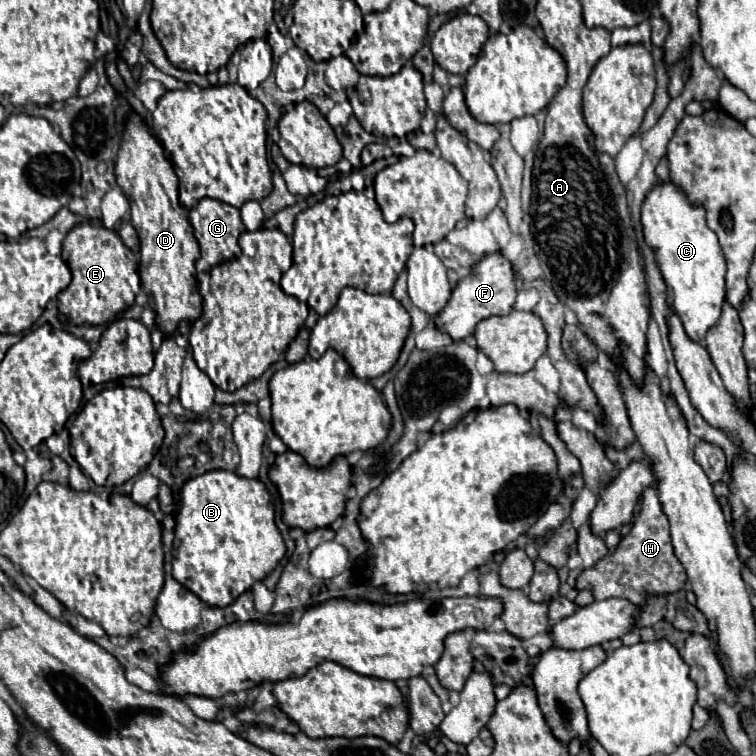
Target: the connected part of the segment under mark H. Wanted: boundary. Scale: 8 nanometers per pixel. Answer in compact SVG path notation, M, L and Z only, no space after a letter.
M653 485L643 491L641 513L635 519L631 531L621 539L615 551L603 557L597 567L587 569L577 579L577 589L591 589L595 599L623 597L635 605L643 605L643 597L661 595L669 591L679 591L687 585L687 575L681 561L673 553L671 535L669 535L669 519L663 513L659 493Z

